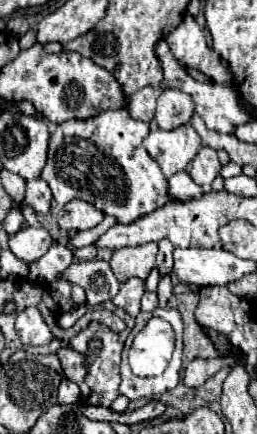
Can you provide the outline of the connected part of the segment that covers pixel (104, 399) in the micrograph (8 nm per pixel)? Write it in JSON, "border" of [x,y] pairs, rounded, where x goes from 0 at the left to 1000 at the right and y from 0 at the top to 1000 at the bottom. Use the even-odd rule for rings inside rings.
{"border":[[[339,756],[323,760],[300,779],[276,783],[276,802],[300,806],[307,816],[323,820],[346,820],[346,788],[354,783],[385,783],[393,788],[393,802],[385,811],[370,806],[362,811],[362,829],[339,839],[339,866],[323,871],[315,880],[315,926],[323,931],[362,931],[362,935],[409,935],[424,940],[424,931],[463,912],[463,834],[471,834],[471,806],[479,806],[479,793],[486,793],[486,779],[494,779],[494,760],[486,765],[432,765],[424,756]],[[346,899],[346,908],[339,908]]]}

